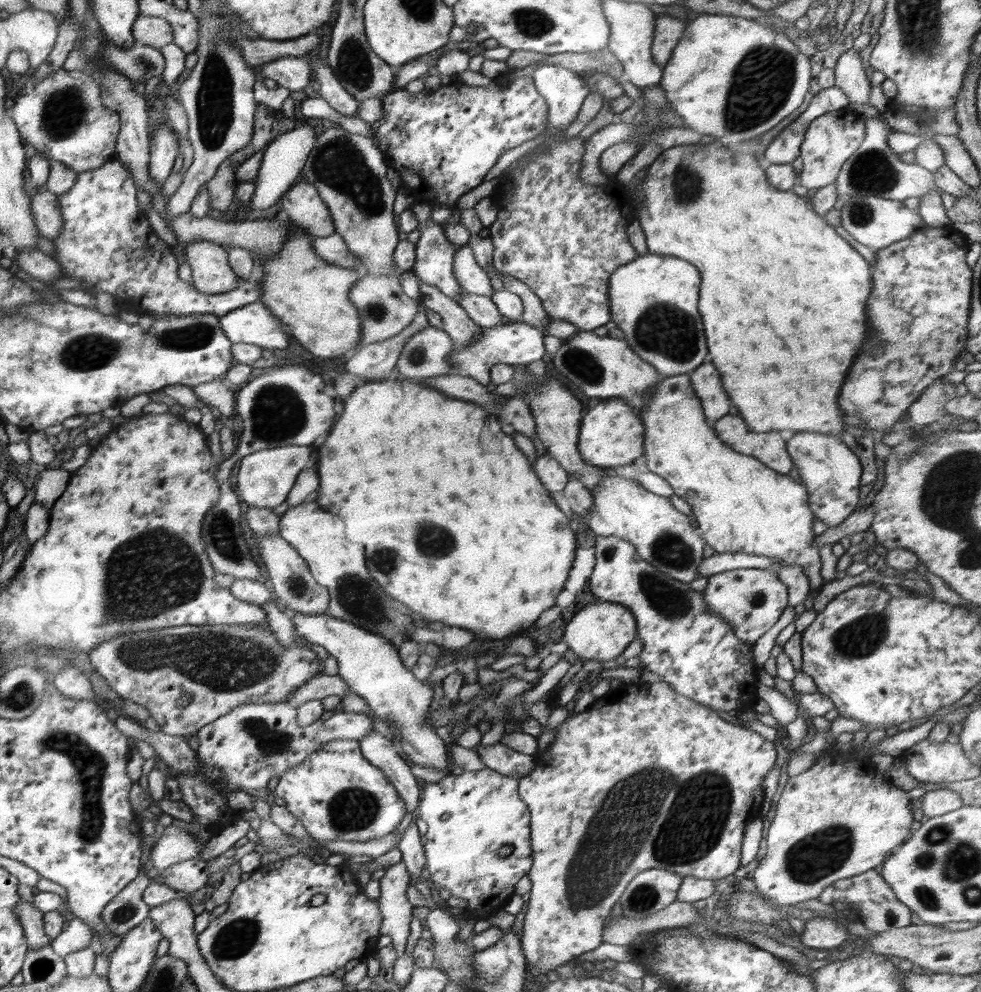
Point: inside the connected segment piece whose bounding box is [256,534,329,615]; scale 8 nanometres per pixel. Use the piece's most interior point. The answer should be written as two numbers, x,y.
289,577

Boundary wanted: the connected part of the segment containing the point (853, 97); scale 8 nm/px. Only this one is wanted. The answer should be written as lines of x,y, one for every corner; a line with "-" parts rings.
853,47
838,54
833,66
835,86
848,96
849,104
868,104
870,102
871,82
866,76
859,51

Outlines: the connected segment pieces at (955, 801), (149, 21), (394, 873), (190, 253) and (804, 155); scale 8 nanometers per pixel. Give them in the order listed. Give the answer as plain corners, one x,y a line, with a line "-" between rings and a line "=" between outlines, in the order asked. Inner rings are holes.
928,787
928,792
916,802
916,809
928,818
934,818
958,810
962,805
960,795
954,790
=
143,15
133,26
133,37
136,44
161,49
173,42
173,29
164,18
=
402,861
386,868
379,880
379,908
383,919
380,935
390,936
397,958
405,954
413,919
413,904
406,897
406,889
410,884
411,876
=
212,241
192,242
180,249
180,260
188,262
192,271
191,284
202,294
222,294
240,285
240,277
232,271
228,260
228,249
=
848,107
839,111
826,112
810,123
799,152
803,169
799,174
804,188
822,188
835,182
844,161
866,142
866,119

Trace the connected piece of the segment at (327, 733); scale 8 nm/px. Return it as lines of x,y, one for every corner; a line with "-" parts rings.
287,703
240,704
195,734
200,740
197,757
204,764
216,765
224,773
230,789
257,793
267,788
272,776
280,778
322,745
336,739
360,741
374,730
368,714
343,711
326,720
316,720
310,726
300,726
296,716
297,710

